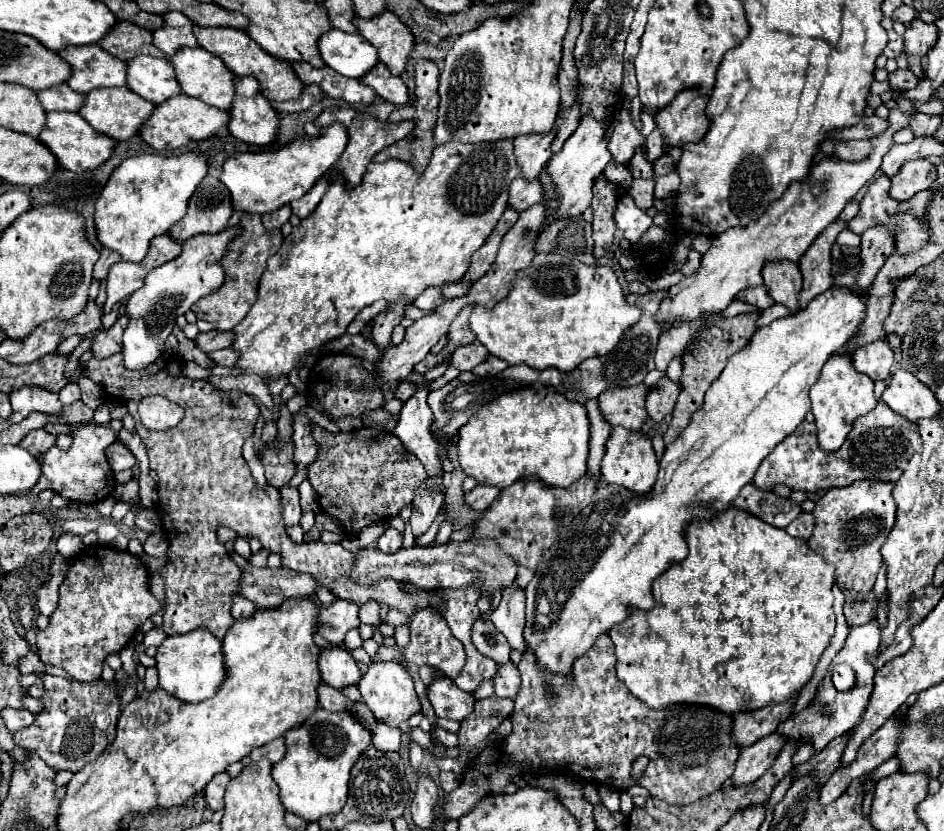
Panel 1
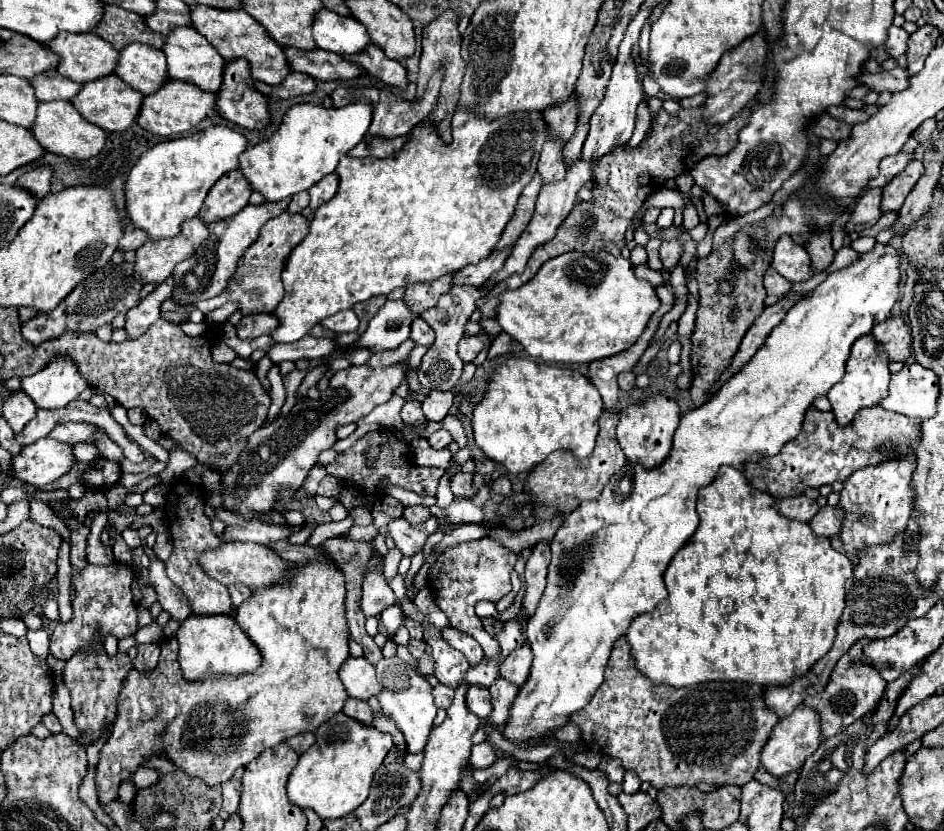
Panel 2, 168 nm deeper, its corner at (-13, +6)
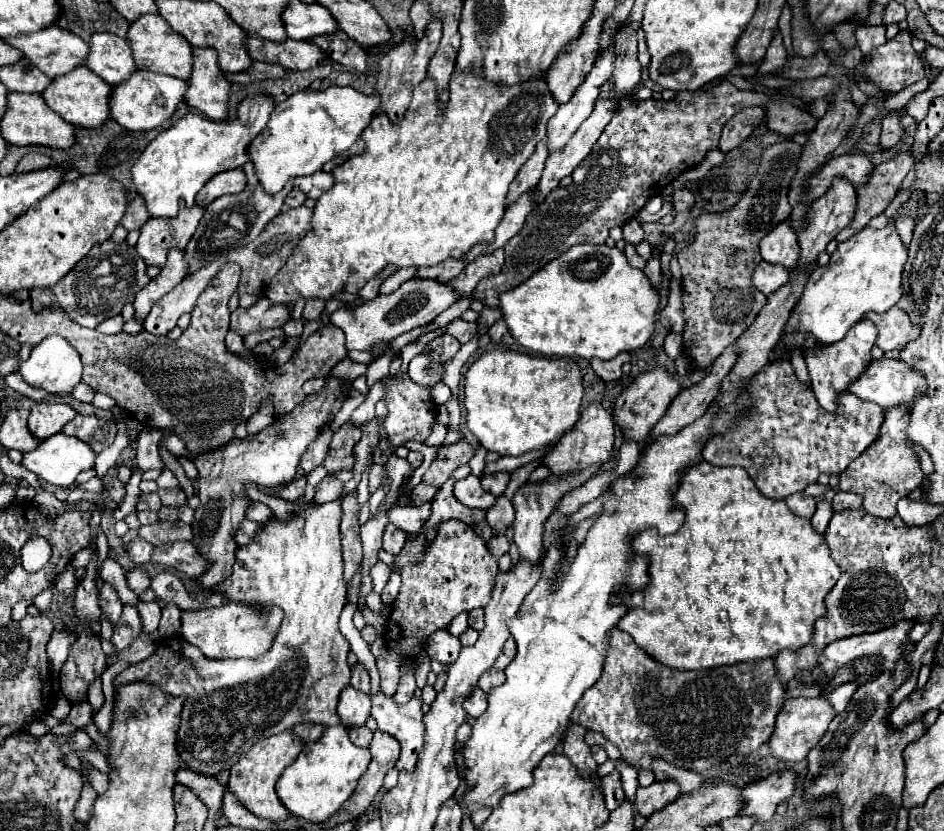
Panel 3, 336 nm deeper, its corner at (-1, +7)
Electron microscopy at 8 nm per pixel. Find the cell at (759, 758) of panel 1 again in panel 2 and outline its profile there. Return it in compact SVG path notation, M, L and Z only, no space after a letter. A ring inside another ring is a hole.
M799 704L793 714L779 720L779 724L773 728L763 752L761 752L761 764L765 770L773 776L785 776L789 772L797 772L805 760L819 748L821 744L821 716L817 710Z

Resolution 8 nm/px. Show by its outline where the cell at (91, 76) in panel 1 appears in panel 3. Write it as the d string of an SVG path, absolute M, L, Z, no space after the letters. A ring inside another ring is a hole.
M57 25L45 27L33 35L19 35L7 43L23 51L23 55L51 79L81 67L89 55L89 45L81 37Z

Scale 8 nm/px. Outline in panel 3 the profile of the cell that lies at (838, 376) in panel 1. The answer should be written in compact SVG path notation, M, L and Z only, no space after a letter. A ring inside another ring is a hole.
M863 319L857 327L853 327L853 331L849 331L849 335L845 335L845 339L829 345L829 347L825 347L825 351L817 351L817 355L809 355L809 359L805 359L809 377L811 377L811 389L819 401L819 405L825 411L829 411L829 413L837 411L839 395L849 391L849 387L867 371L867 367L871 363L871 349L875 345L875 339L877 339L877 329L873 327L873 323Z

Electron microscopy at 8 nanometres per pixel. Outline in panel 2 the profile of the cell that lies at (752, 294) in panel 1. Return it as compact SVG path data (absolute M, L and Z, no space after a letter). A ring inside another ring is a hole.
M767 268L767 272L765 272L765 290L767 290L767 294L783 296L783 294L787 294L791 290L791 284L777 270Z

